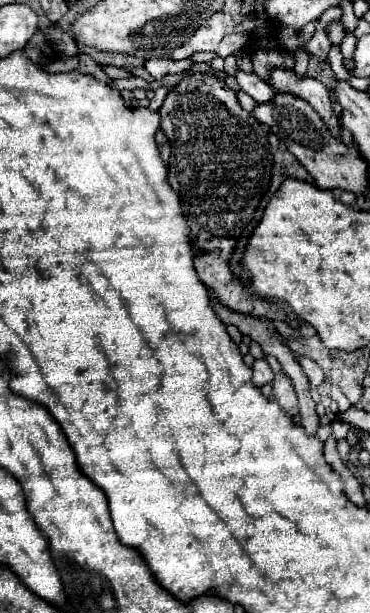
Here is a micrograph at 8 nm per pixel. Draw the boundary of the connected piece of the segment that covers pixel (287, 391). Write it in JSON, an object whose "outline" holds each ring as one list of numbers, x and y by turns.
{"outline":[[279,372,279,374,273,378,273,398,275,398,291,416,297,416,297,412,299,412,297,396,295,396,293,384,289,382,289,378,287,378,283,372]]}

